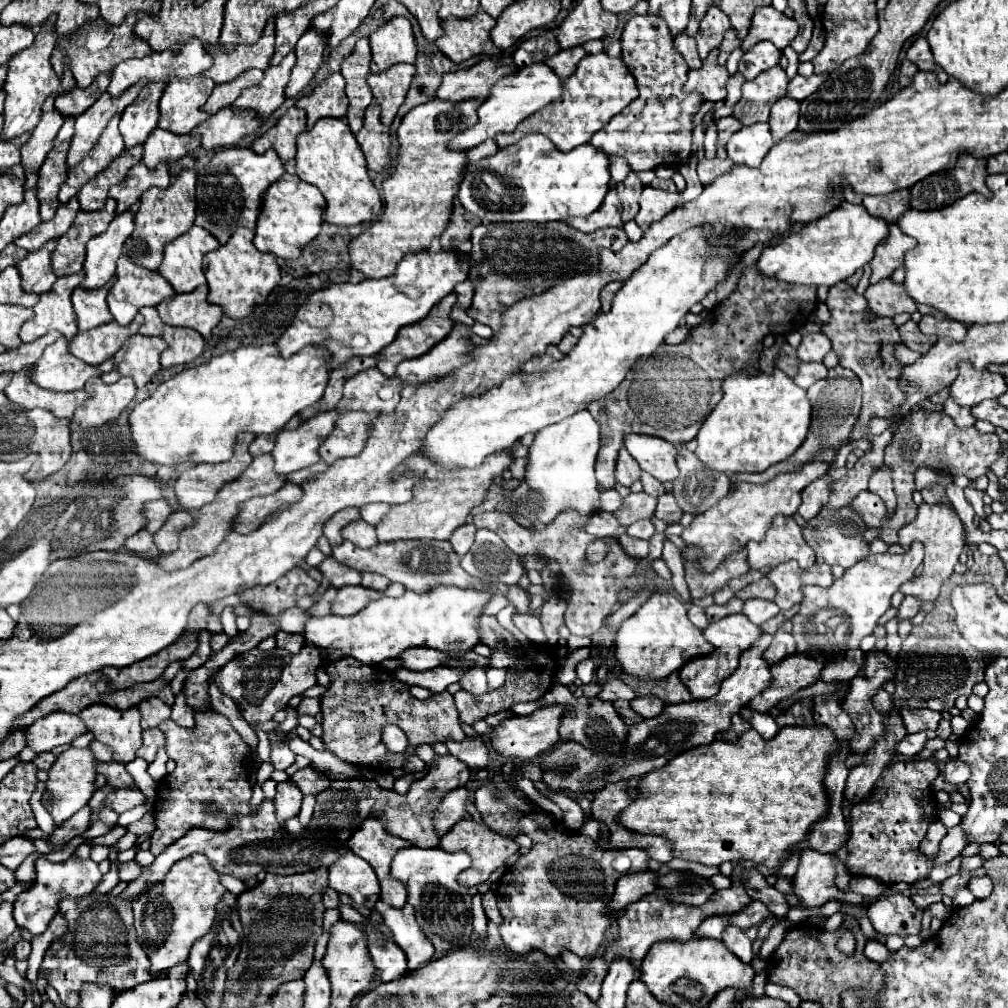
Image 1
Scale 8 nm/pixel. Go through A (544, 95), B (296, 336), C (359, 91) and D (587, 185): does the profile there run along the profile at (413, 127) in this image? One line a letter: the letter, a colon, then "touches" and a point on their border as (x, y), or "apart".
A: touches (476, 115)
B: touches (397, 265)
C: apart
D: touches (461, 179)

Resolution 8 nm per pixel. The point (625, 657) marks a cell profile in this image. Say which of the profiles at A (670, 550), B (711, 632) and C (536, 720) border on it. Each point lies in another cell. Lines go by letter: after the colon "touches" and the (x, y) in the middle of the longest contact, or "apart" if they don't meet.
A: touches (680, 598)
B: touches (700, 656)
C: apart

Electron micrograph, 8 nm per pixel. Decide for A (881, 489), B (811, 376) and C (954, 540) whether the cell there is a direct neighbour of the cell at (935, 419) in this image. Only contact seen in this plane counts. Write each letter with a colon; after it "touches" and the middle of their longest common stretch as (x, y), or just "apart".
A: touches (893, 489)
B: apart
C: touches (906, 523)

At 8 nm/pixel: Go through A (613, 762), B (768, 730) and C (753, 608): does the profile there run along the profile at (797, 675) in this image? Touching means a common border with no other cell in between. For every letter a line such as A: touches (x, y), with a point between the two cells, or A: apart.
A: touches (765, 688)
B: touches (755, 710)
C: apart

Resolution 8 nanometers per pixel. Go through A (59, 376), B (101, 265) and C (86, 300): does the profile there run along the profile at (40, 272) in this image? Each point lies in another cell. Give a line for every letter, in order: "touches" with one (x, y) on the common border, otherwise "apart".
A: apart
B: apart
C: apart

